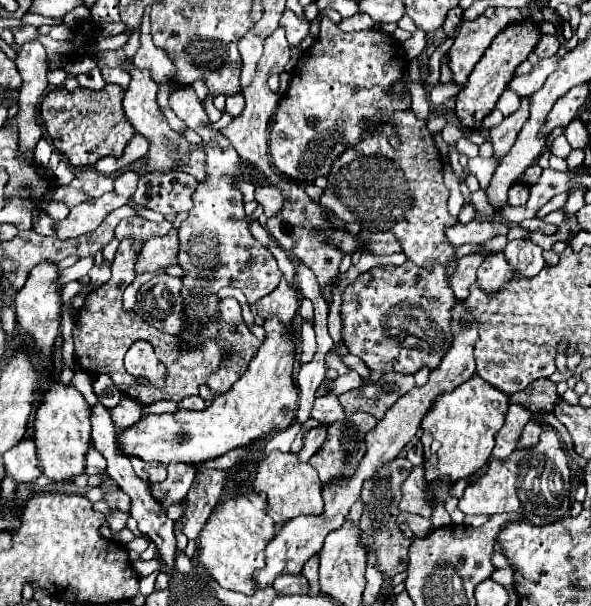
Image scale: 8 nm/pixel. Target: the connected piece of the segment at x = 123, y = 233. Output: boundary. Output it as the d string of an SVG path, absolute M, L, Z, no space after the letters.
M134 216L134 220L122 220L116 226L116 238L118 240L134 238L134 240L146 244L152 236L164 236L170 228L172 228L172 222L168 222L168 220L150 222L150 220L144 220L140 216Z

